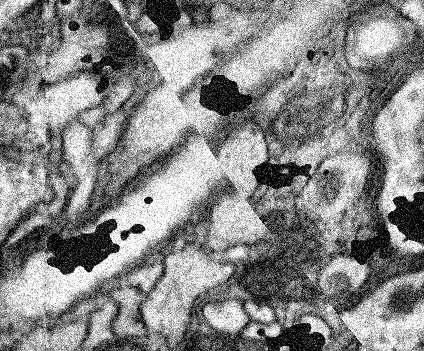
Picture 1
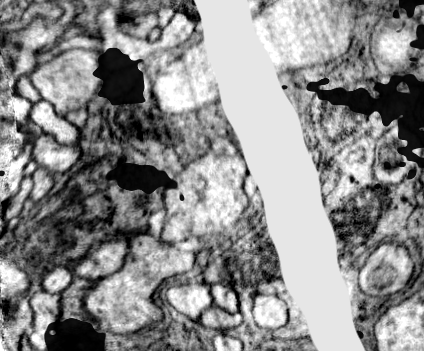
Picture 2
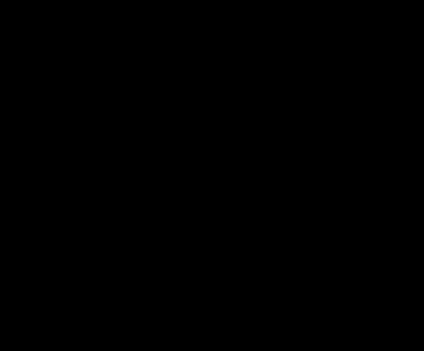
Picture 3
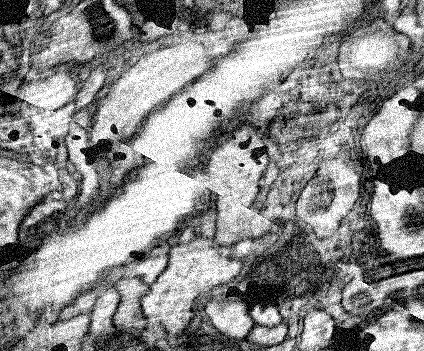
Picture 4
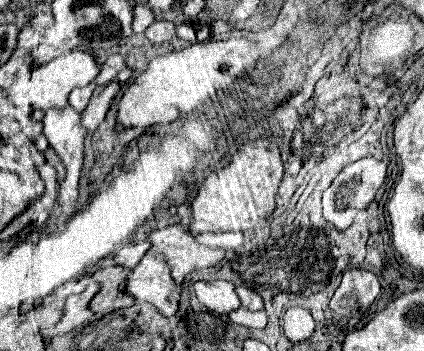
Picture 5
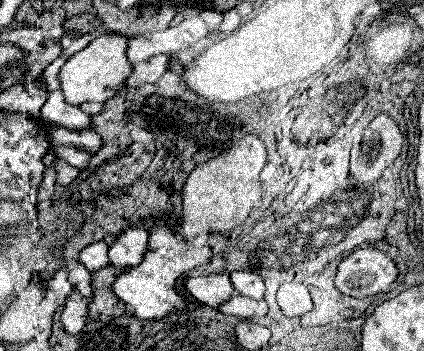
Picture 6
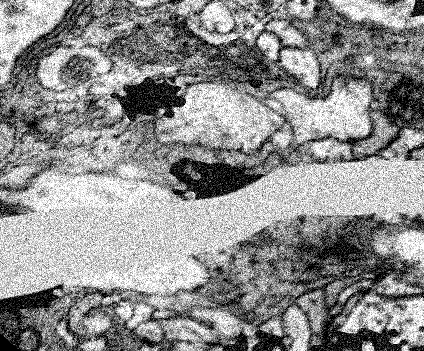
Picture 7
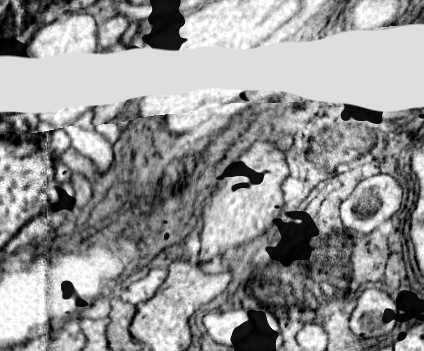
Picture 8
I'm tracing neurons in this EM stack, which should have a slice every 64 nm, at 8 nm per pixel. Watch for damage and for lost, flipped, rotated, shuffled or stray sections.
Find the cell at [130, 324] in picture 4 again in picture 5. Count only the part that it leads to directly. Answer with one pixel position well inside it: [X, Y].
[110, 299]

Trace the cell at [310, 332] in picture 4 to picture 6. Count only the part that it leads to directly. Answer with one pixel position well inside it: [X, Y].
[295, 301]

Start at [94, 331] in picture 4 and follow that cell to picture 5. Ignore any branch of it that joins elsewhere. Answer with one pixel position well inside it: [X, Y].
[76, 316]

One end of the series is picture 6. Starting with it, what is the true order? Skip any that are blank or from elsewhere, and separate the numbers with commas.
6, 2, 7, 8, 5, 1, 4

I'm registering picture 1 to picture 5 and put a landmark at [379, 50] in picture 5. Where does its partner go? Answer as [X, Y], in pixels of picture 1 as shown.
[364, 46]

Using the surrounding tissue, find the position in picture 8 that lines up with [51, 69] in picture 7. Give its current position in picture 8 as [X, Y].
[392, 186]

